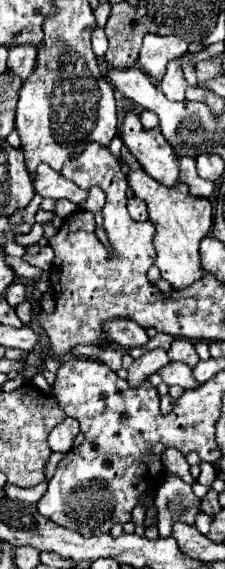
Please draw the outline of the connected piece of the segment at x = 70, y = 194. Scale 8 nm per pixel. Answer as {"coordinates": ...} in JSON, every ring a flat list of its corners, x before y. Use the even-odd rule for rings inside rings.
{"coordinates":[[39,164,35,170,35,180,33,180,35,192,43,198,67,198,75,204,81,204,87,196,85,190,79,190,79,186,75,186,71,180,63,178,59,172,51,170,51,166,47,164]]}

